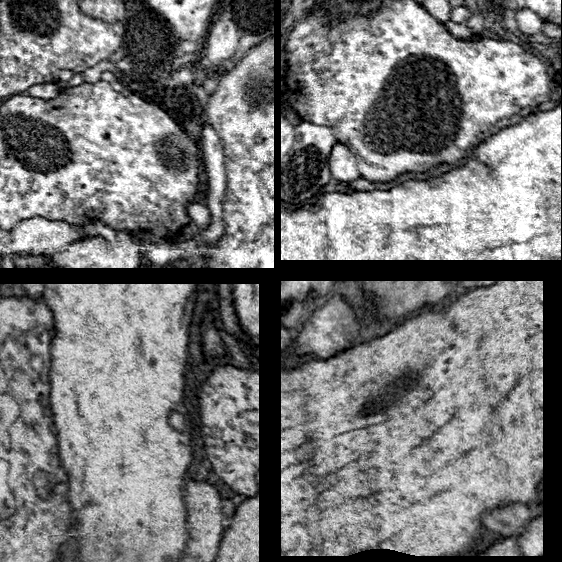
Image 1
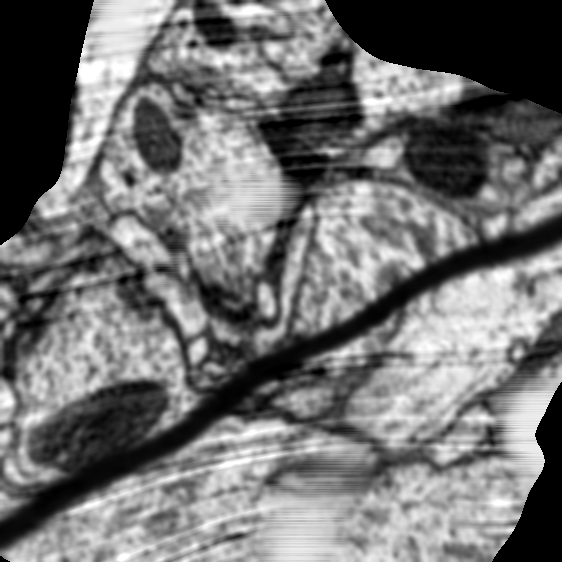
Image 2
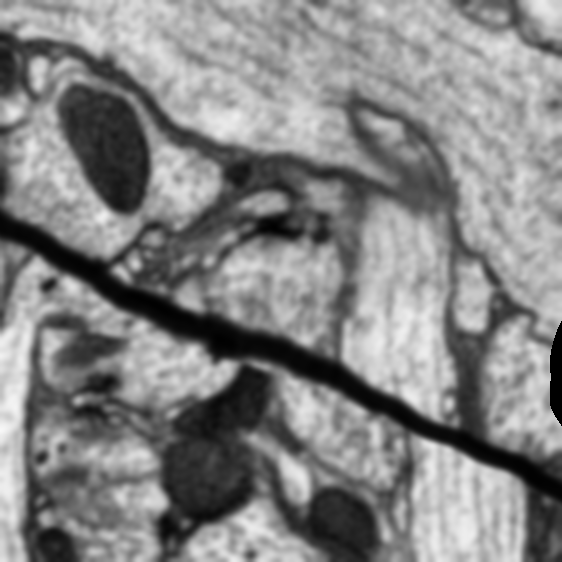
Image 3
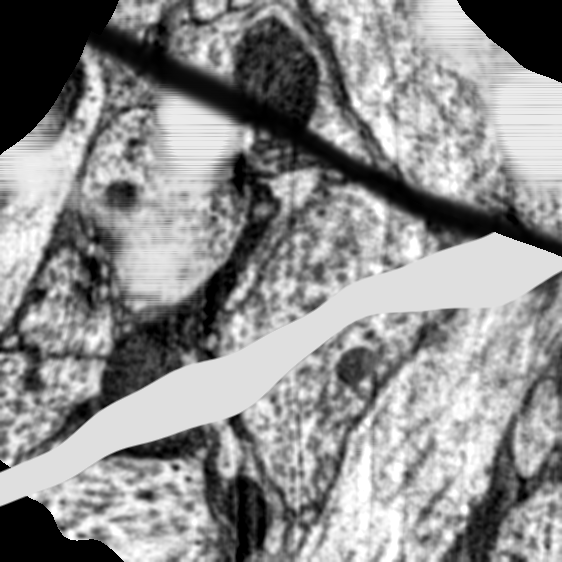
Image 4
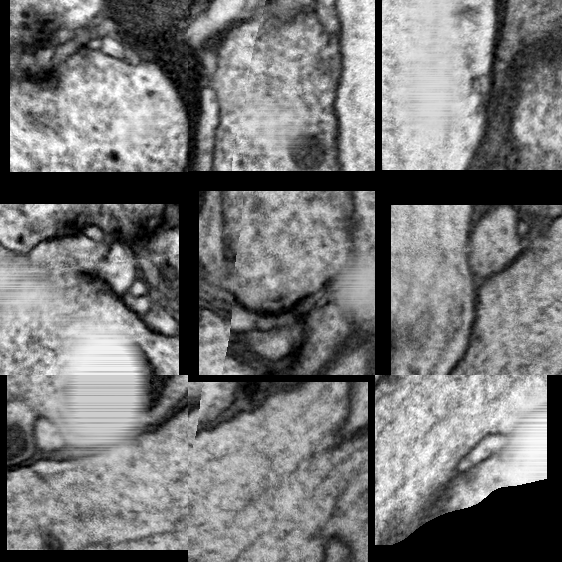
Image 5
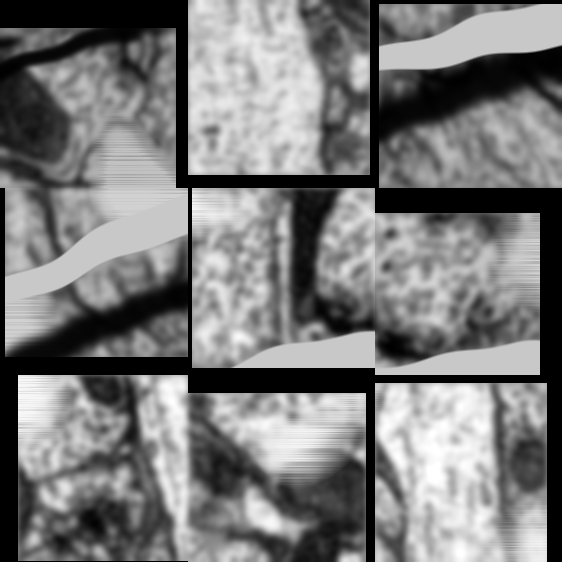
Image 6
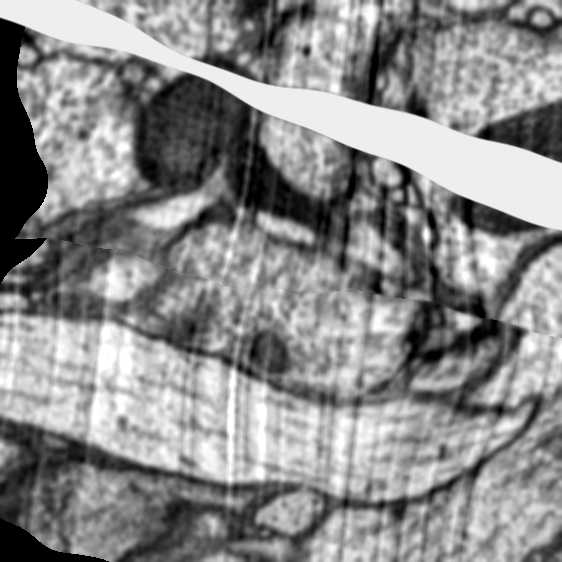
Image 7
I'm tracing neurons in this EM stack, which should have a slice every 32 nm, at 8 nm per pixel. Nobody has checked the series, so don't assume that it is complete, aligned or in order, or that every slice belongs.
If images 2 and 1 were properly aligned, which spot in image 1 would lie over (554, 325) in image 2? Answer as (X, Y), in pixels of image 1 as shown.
(187, 381)

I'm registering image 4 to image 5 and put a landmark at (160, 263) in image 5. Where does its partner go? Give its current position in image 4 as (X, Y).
(275, 166)

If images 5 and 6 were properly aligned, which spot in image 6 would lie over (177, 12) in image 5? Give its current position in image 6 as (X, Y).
(316, 499)

